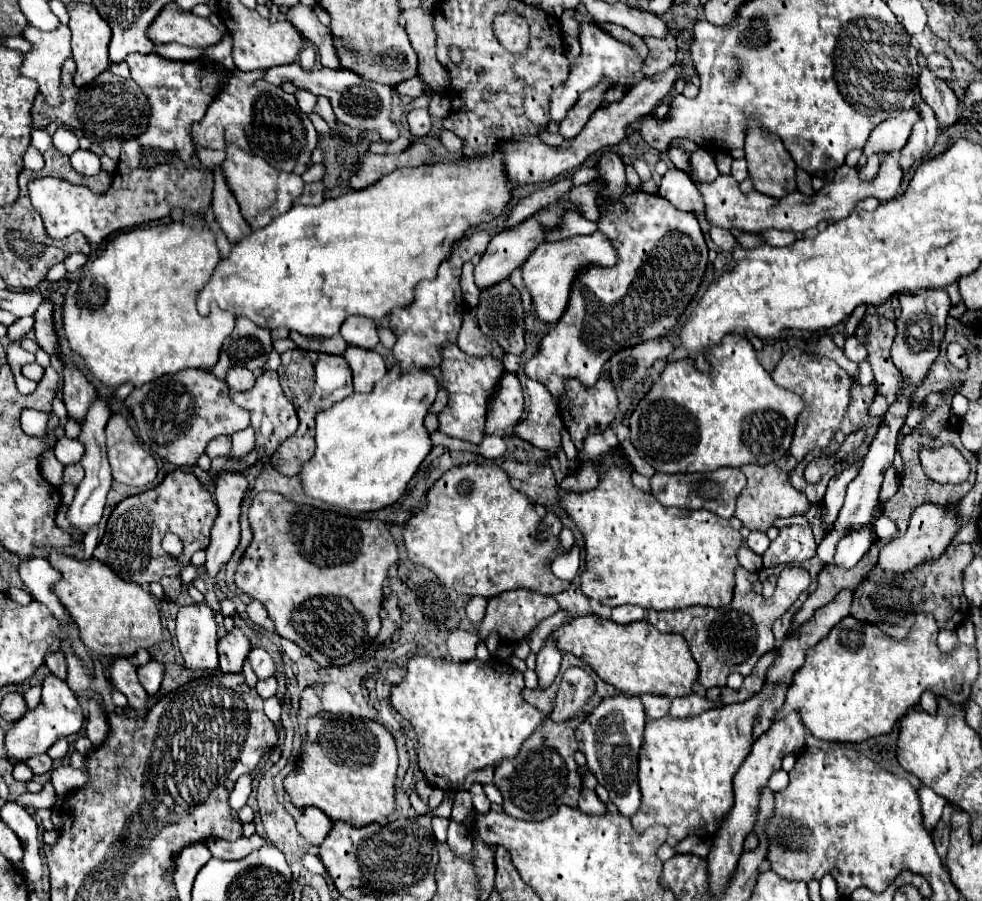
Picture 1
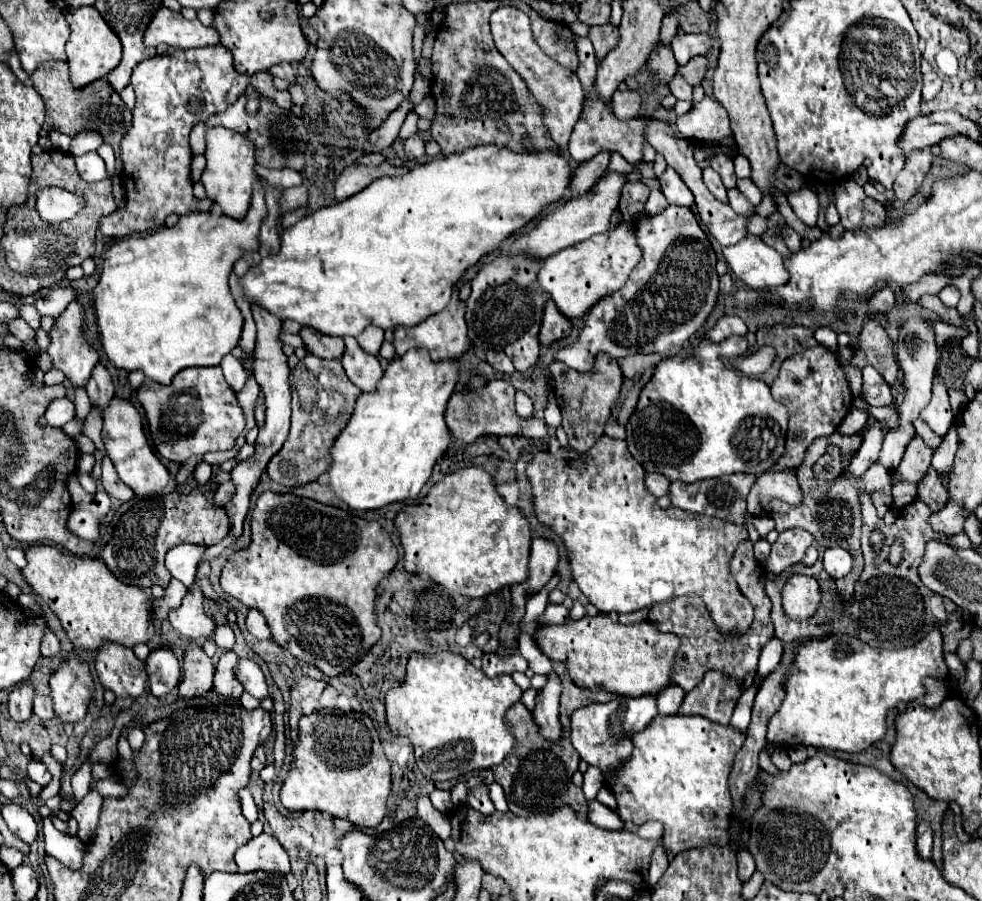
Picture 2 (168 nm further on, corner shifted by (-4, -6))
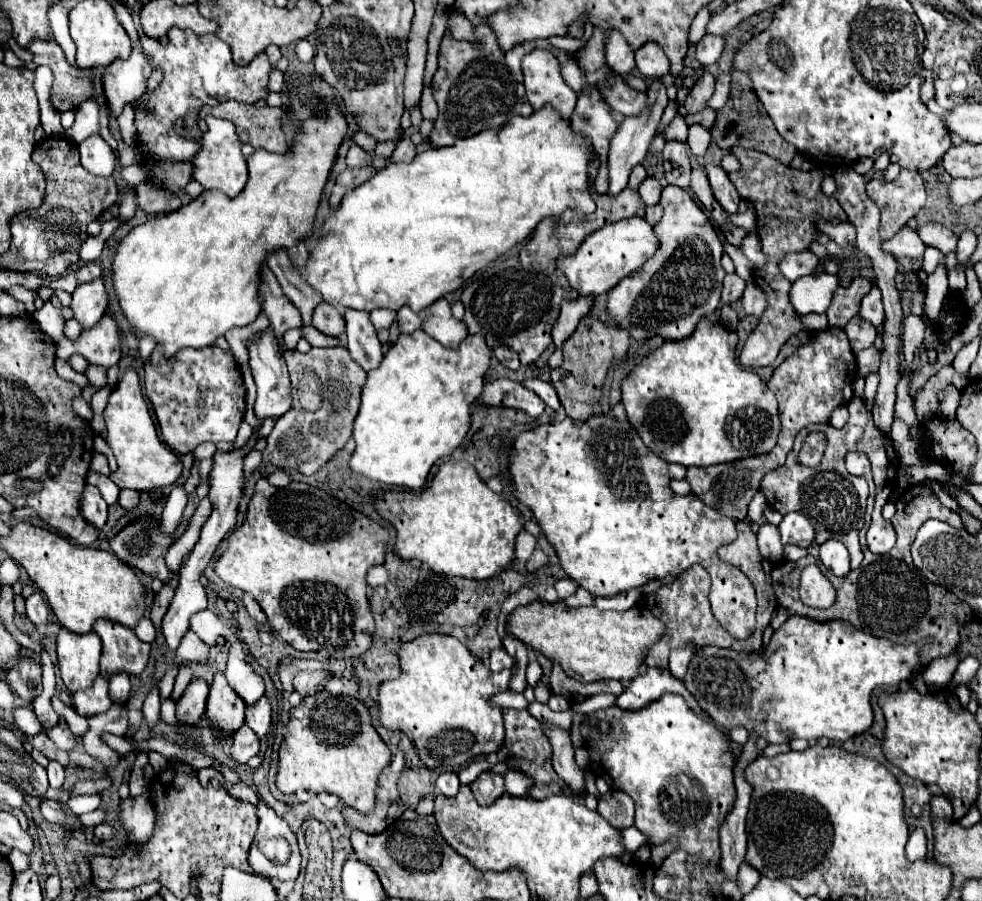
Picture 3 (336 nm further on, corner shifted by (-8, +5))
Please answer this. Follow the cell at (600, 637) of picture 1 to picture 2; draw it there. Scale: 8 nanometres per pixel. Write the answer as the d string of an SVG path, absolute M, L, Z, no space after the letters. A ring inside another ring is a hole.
M602 613L596 617L582 617L580 621L568 621L564 625L538 625L534 637L540 649L550 659L558 659L566 663L568 673L578 687L584 687L590 691L604 689L604 691L612 691L624 697L658 695L664 687L672 685L672 667L676 661L676 651L680 647L680 639L676 635L662 633L650 623L622 625L622 623L614 623L608 615L602 615Z

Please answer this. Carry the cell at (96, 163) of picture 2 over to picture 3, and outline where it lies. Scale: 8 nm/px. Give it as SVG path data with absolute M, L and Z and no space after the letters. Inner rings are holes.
M100 134L88 136L78 146L78 150L82 156L82 166L88 168L88 172L92 172L96 176L110 176L114 172L116 156Z

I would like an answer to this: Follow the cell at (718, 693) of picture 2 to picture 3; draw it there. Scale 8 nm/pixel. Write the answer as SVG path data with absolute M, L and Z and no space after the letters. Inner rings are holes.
M790 616L778 630L774 630L768 648L758 656L754 652L738 654L732 648L698 648L690 660L684 684L698 706L728 730L744 726L750 734L756 732L770 744L786 744L786 736L790 740L830 738L831 742L844 742L872 726L870 694L876 686L898 686L918 670L916 644L906 648L896 646L888 638L876 638L854 628L846 620L816 622L806 616Z

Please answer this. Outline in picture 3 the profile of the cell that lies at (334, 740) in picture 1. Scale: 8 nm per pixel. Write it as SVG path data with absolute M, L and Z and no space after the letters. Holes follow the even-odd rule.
M326 690L304 696L300 706L290 710L290 722L278 752L276 788L284 794L294 794L296 790L328 792L358 812L374 810L378 774L390 764L392 754L388 746L370 746L368 732L372 732L368 708L356 698L332 696ZM328 736L340 744L328 744Z

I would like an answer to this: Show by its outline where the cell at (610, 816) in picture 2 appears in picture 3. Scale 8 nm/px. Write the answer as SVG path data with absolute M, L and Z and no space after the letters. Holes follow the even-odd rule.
M612 790L598 800L598 812L602 818L618 830L624 830L634 824L634 804L624 792Z

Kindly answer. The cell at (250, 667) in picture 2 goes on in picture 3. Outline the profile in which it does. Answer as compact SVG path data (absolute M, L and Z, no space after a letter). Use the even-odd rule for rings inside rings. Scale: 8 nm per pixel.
M234 642L230 648L230 658L226 666L226 680L238 692L246 704L254 704L264 694L264 682L248 664L240 642Z

